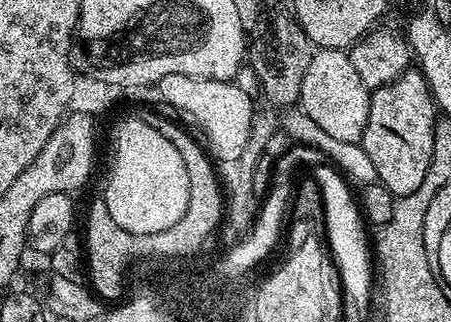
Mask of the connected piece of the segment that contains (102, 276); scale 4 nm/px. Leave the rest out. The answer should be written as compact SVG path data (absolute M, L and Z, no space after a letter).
M160 111L153 112L152 125L160 125L160 129L164 129L164 137L172 137L172 141L180 145L180 153L184 153L184 161L188 161L188 177L192 177L192 213L188 213L188 217L184 217L184 221L180 221L180 225L176 225L172 233L160 233L160 237L147 237L122 231L122 227L118 227L118 223L110 219L104 200L96 199L96 202L89 207L88 218L84 221L82 245L86 250L86 277L90 282L90 288L97 297L105 302L110 301L108 303L119 302L125 296L123 295L124 272L127 271L131 261L136 261L139 257L148 257L144 259L188 257L191 253L198 252L207 243L208 236L219 225L221 227L225 220L225 194L217 166L207 148L199 140L196 142L178 122L171 121Z

